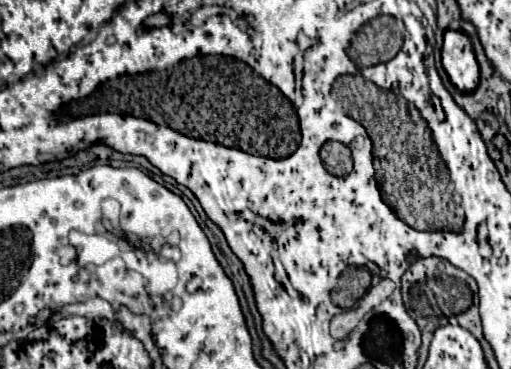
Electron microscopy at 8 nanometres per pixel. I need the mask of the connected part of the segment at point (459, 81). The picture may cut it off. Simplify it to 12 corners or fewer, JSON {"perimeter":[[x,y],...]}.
{"perimeter":[[446,30],[442,66],[458,90],[476,88],[480,68],[464,32]]}

